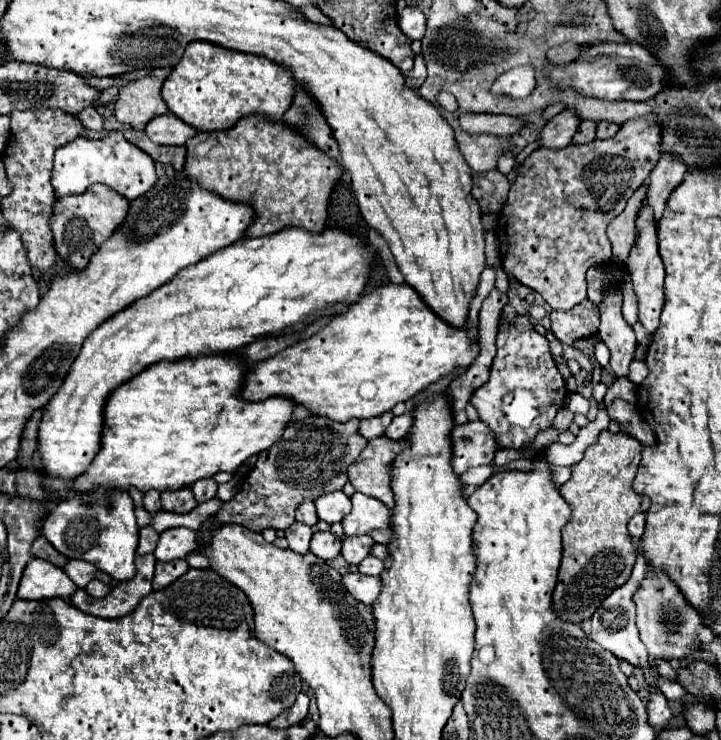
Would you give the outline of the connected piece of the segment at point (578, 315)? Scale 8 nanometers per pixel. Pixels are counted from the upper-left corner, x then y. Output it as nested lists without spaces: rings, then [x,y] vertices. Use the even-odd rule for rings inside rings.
[[[589,300],[579,302],[571,310],[553,310],[549,318],[553,334],[567,344],[573,344],[579,338],[595,336],[599,328],[599,308]]]

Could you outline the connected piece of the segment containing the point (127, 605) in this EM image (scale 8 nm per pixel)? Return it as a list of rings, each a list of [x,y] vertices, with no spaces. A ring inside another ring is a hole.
[[[153,554],[137,556],[137,572],[131,580],[115,584],[115,588],[105,598],[91,598],[85,590],[77,590],[69,600],[79,610],[95,614],[99,618],[121,618],[127,616],[145,596],[153,592],[153,570],[157,558]]]

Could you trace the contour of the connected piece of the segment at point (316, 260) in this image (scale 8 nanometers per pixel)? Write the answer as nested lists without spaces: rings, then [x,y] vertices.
[[[285,228],[263,238],[237,240],[235,244],[215,252],[213,256],[181,270],[171,282],[159,286],[145,298],[139,298],[125,310],[117,312],[97,330],[93,330],[91,336],[83,342],[81,352],[71,364],[61,388],[43,408],[37,438],[37,452],[41,454],[41,462],[45,466],[41,470],[41,476],[47,480],[59,478],[65,482],[75,482],[91,466],[101,448],[103,412],[107,398],[115,388],[131,380],[143,368],[159,360],[179,360],[195,358],[199,354],[231,352],[263,336],[291,334],[295,330],[303,330],[319,316],[343,312],[349,304],[357,302],[359,294],[363,292],[373,256],[375,250],[371,246],[365,246],[363,242],[359,242],[359,238],[341,230],[311,234],[299,228]]]

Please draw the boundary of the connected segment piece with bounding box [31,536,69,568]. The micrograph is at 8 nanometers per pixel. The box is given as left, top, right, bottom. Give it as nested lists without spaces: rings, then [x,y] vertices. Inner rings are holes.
[[[39,536],[39,540],[35,540],[31,552],[33,552],[37,558],[45,558],[45,560],[53,562],[55,566],[61,566],[61,568],[63,568],[63,564],[69,562],[69,558],[63,558],[63,556],[49,544],[49,540],[43,538],[43,536]]]

